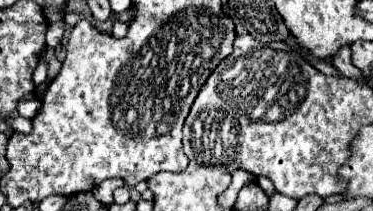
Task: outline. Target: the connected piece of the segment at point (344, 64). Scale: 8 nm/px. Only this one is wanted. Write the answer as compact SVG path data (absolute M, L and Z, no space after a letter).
M339 49L339 53L331 59L333 67L337 67L345 77L351 77L351 79L357 79L357 67L351 63L351 53L349 49Z

